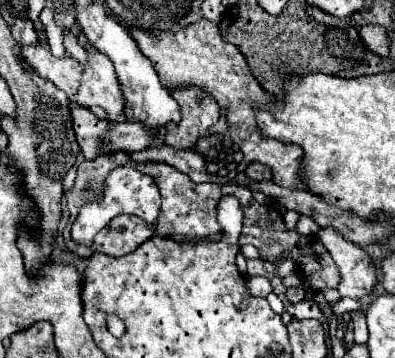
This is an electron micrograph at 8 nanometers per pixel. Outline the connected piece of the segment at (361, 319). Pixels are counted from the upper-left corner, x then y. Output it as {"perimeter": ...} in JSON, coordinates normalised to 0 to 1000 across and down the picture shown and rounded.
{"perimeter":[[[899,872],[889,877],[889,911],[894,911],[894,933],[899,933],[899,955],[929,955],[929,905],[924,905],[924,877],[919,872]]]}

